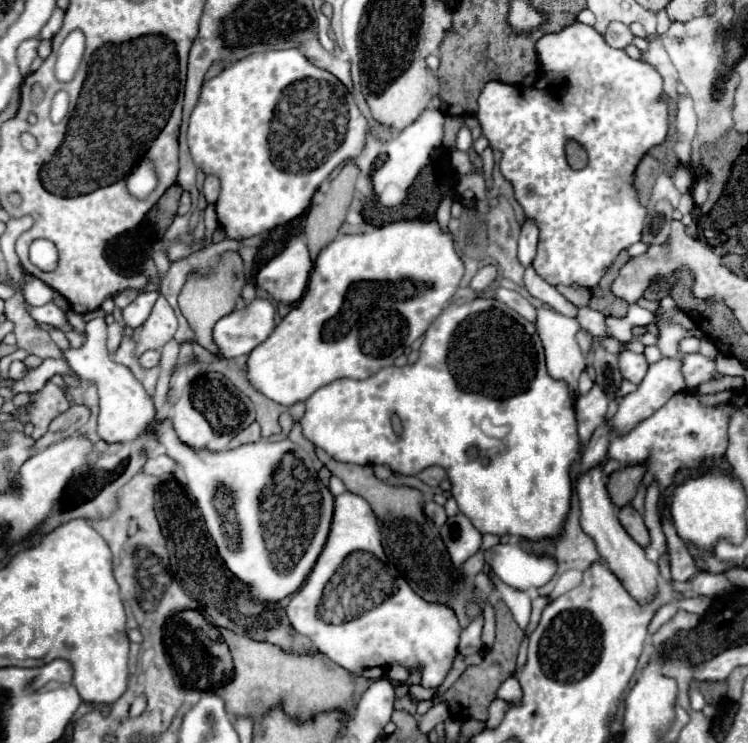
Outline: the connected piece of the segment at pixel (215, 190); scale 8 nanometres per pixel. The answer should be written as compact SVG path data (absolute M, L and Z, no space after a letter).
M207 175L205 179L205 185L203 185L203 195L209 203L215 203L217 197L219 197L219 191L221 191L221 183L215 175Z

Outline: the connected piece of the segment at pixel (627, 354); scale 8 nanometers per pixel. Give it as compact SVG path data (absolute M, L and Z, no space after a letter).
M621 351L619 353L619 369L621 369L623 379L639 385L645 377L649 365L647 365L643 355L637 355L637 353L631 353L631 351Z

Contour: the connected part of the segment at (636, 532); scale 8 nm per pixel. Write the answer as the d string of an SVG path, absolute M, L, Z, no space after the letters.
M627 505L627 507L623 507L623 509L619 511L619 521L621 521L623 529L625 529L639 545L643 545L643 547L649 545L649 531L647 531L647 527L645 527L645 523L643 523L643 515L639 515L631 505Z

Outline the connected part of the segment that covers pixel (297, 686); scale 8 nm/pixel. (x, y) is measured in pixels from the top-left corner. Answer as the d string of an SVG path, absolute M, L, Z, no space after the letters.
M221 629L221 635L231 649L235 675L231 683L217 691L217 695L225 701L233 715L251 715L253 719L259 719L259 715L263 715L267 707L275 707L275 703L283 703L283 707L287 707L287 711L295 711L295 715L315 715L315 711L347 707L347 703L351 703L353 711L359 695L367 689L367 681L371 683L371 679L349 673L319 651L287 653L273 643L255 641L227 629Z

